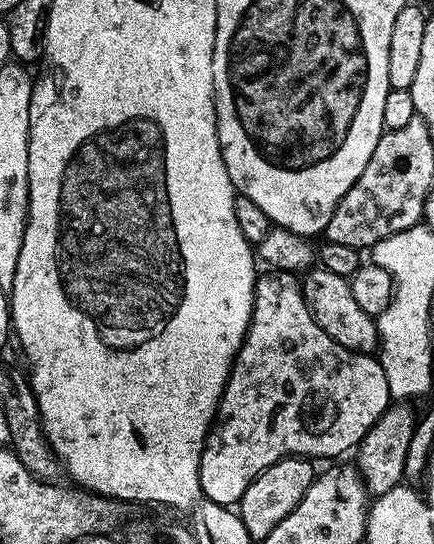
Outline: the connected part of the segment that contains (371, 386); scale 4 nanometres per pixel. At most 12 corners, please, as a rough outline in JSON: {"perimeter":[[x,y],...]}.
{"perimeter":[[301,279],[254,285],[200,486],[237,505],[268,466],[355,449],[392,403]]}

